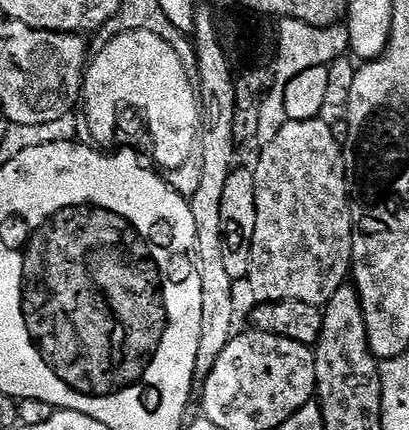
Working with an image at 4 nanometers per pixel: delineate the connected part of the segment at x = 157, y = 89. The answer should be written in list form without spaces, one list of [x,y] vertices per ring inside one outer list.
[[[151,31],[127,32],[112,39],[85,68],[83,108],[89,135],[94,139],[92,142],[101,149],[145,147],[146,153],[153,155],[154,164],[169,163],[169,167],[173,167],[173,163],[181,163],[181,159],[189,155],[189,147],[193,147],[193,131],[203,131],[199,91],[191,78],[190,68],[188,71],[182,60],[177,49]]]

